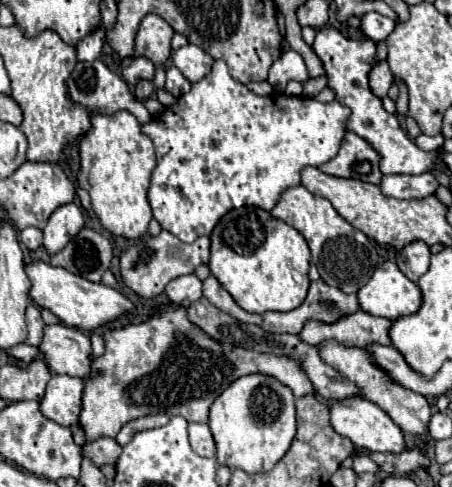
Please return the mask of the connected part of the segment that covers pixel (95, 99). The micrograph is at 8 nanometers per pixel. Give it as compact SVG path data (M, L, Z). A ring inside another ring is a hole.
M96 59L96 61L92 61L92 63L80 61L80 63L76 65L76 69L72 71L72 75L68 77L68 91L70 91L70 97L72 97L76 103L82 103L90 113L116 113L116 111L120 111L120 109L126 109L126 111L130 111L132 115L136 115L136 119L138 119L140 123L150 123L150 121L152 121L152 115L148 113L148 109L144 107L144 103L138 101L138 99L130 93L126 81L124 81L120 75L112 73L112 71L108 69L108 65L106 65L102 59Z

